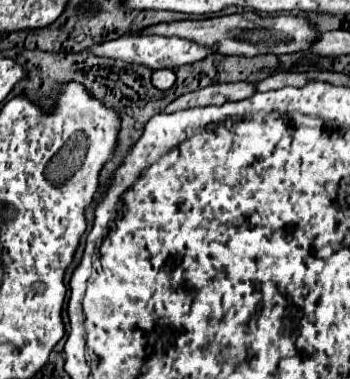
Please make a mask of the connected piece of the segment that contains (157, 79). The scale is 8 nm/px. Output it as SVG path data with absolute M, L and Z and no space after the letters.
M157 69L153 71L153 77L151 77L153 85L161 91L167 91L173 83L175 83L175 73L171 69Z

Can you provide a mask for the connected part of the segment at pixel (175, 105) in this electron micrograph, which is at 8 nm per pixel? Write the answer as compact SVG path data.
M213 83L205 89L185 93L177 97L165 111L179 111L185 107L205 107L205 105L223 105L225 101L237 101L237 99L247 99L255 95L255 83Z

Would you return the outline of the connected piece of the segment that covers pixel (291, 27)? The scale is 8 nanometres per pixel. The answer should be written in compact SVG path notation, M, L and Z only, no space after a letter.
M253 11L233 13L223 17L199 19L199 21L171 21L171 23L157 23L151 27L141 29L137 35L165 35L165 37L183 37L203 47L215 47L221 55L239 55L239 57L255 57L255 55L283 55L309 49L311 41L317 37L317 31L301 17L291 15L277 15L277 17L261 17Z

